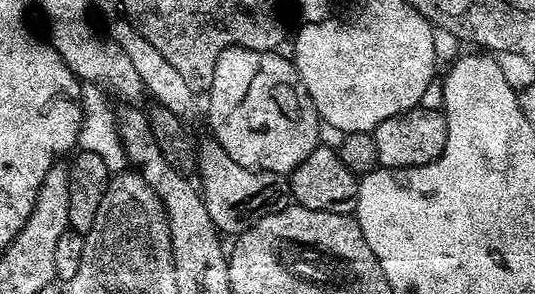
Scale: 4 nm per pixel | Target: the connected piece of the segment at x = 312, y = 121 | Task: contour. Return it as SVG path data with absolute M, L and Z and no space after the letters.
M229 47L216 57L216 70L208 92L209 134L232 157L253 171L289 176L320 145L318 111L289 58L277 50L257 51Z

